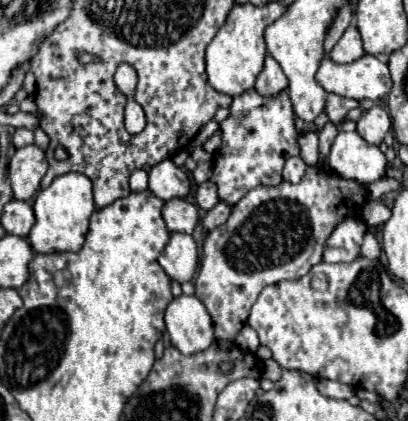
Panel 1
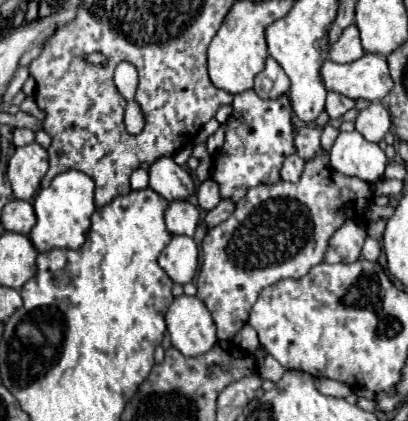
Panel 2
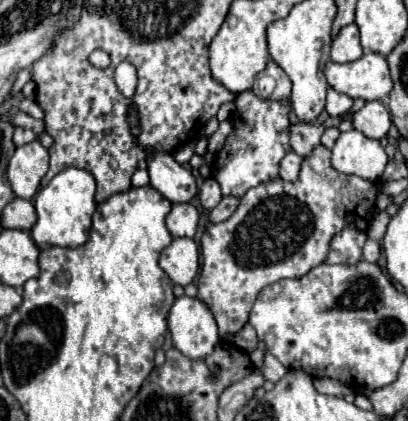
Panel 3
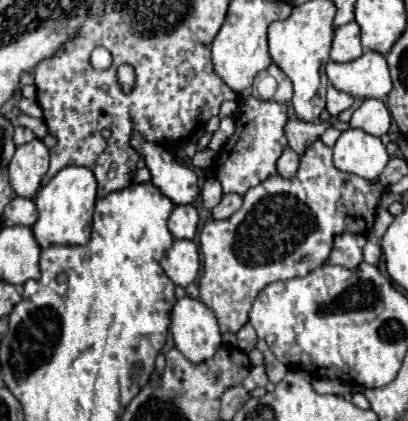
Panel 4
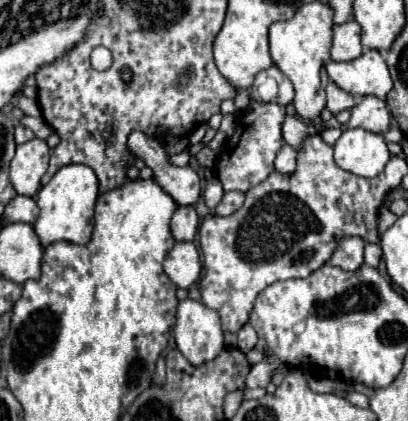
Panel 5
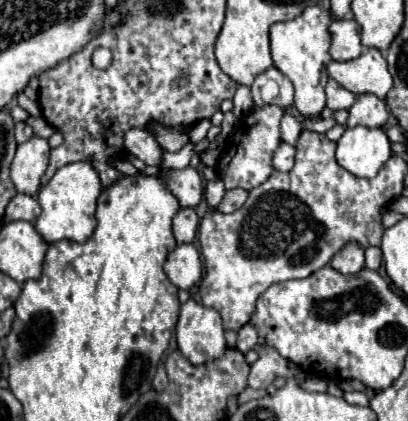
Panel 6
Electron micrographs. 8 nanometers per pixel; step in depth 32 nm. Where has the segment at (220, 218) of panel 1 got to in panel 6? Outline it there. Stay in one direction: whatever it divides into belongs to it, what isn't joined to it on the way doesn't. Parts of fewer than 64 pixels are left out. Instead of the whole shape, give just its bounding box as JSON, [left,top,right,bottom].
[216,188,248,214]

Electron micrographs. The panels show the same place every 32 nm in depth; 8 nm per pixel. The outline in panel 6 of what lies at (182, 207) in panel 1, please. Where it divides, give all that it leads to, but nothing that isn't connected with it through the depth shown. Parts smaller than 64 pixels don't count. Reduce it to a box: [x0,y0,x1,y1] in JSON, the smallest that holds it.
[172,208,198,244]

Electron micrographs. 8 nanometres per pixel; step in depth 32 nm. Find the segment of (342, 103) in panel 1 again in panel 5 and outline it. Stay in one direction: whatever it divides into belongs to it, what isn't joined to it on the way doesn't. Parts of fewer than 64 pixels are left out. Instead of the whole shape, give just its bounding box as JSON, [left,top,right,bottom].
[326,82,356,114]

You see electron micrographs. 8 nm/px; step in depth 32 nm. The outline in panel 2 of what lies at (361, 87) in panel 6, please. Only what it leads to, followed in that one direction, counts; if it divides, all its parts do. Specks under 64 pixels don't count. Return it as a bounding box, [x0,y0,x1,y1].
[320,52,392,102]

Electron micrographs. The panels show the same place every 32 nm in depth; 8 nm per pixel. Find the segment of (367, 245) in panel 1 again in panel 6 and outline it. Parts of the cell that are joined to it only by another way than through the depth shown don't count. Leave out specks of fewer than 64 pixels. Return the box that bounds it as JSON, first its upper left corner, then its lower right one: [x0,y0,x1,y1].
[366,246,382,270]

